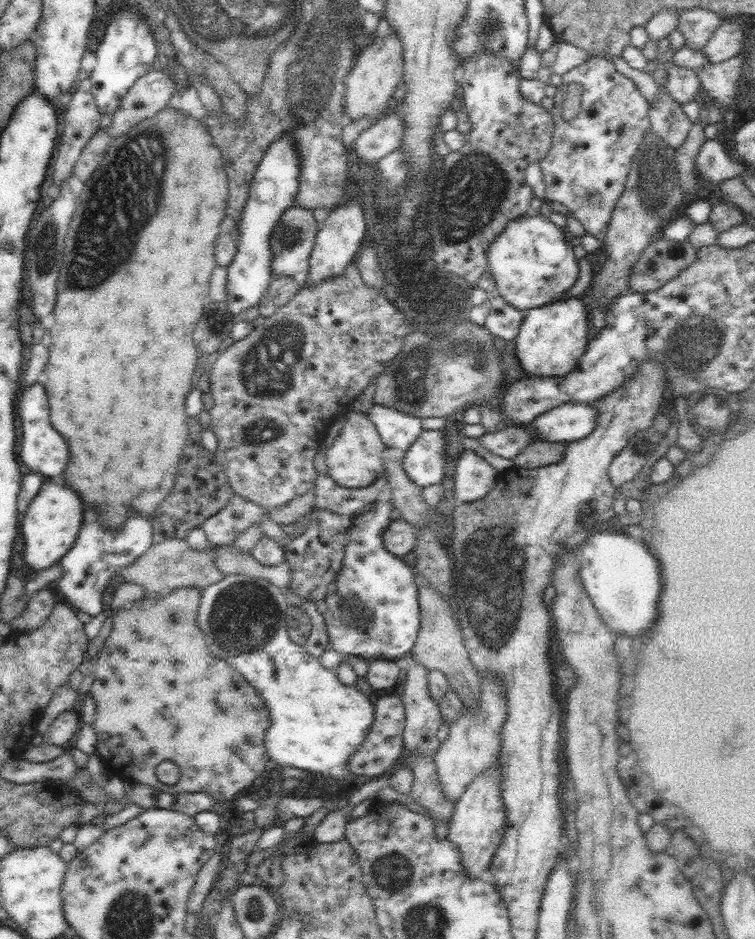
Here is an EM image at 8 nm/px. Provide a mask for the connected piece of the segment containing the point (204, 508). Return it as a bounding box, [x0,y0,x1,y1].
[151,416,235,544]

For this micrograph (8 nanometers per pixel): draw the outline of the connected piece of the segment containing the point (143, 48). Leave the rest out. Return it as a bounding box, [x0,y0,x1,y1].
[87,6,156,116]

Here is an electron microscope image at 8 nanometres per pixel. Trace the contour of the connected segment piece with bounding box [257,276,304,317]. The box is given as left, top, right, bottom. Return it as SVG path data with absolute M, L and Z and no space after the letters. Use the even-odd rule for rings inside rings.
M290 276L274 277L264 296L260 299L260 303L257 304L261 316L272 316L278 308L292 299L302 286L304 286L304 282L301 279L290 278Z

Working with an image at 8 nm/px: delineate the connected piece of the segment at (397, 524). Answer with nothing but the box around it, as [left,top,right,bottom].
[383,517,416,559]

